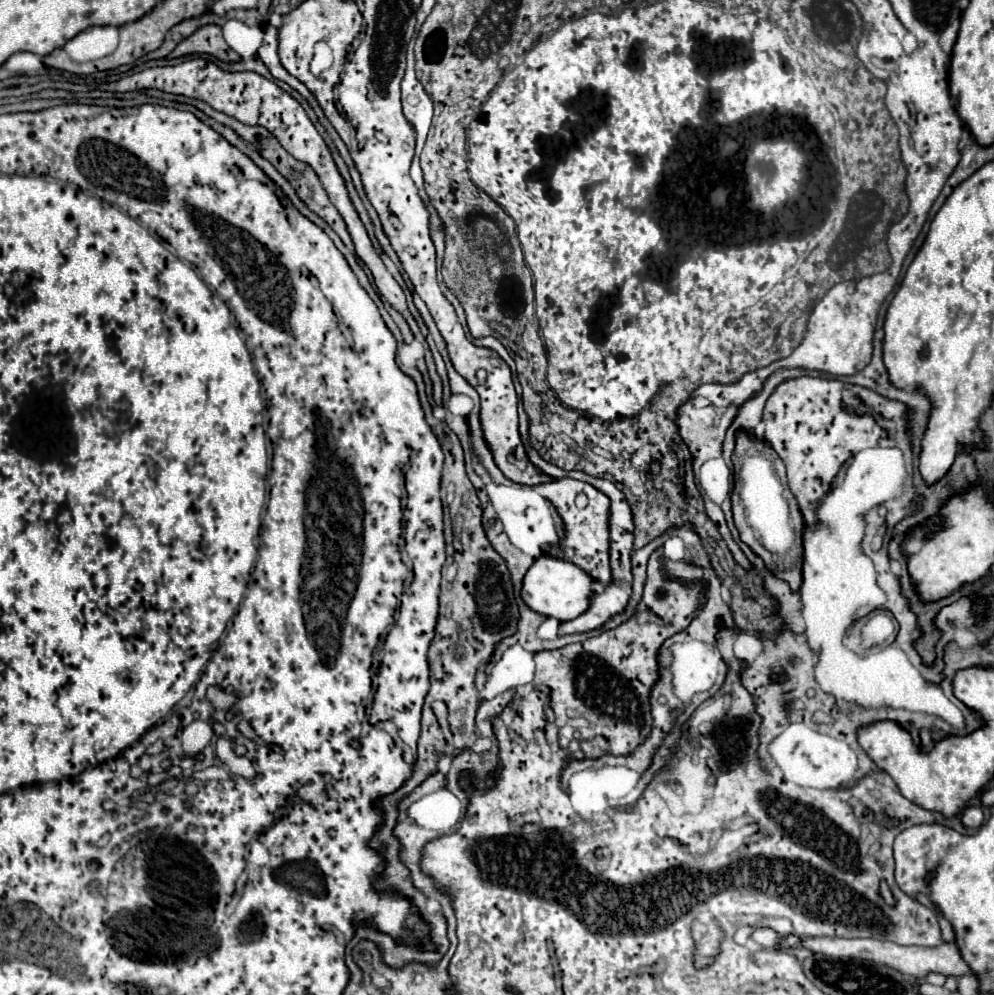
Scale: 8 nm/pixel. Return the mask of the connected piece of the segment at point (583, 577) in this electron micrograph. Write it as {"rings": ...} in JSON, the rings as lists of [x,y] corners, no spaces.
{"rings":[[[542,555],[526,571],[526,575],[522,579],[520,597],[524,599],[524,603],[532,611],[536,611],[544,617],[554,617],[558,621],[570,621],[570,619],[576,619],[580,613],[584,613],[588,609],[590,595],[592,595],[590,583],[592,583],[592,579],[588,577],[588,573],[578,569],[570,561],[562,561],[562,559],[556,559],[556,557],[550,557],[550,555]]]}

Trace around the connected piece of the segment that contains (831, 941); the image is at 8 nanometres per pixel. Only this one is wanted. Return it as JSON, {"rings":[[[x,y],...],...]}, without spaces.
{"rings":[[[758,927],[752,931],[750,939],[754,939],[760,947],[774,947],[774,945],[780,945],[780,947],[804,947],[812,953],[818,953],[818,955],[826,955],[826,957],[836,957],[836,959],[842,959],[842,957],[850,957],[850,959],[864,959],[868,963],[876,963],[876,965],[886,965],[886,967],[892,967],[900,973],[906,973],[906,975],[914,975],[914,977],[926,977],[930,971],[934,973],[942,973],[942,975],[954,975],[954,977],[960,977],[964,973],[970,973],[968,965],[964,963],[964,959],[960,957],[960,951],[956,949],[954,943],[942,943],[940,947],[902,947],[902,945],[896,945],[892,941],[882,941],[882,939],[844,939],[844,937],[798,937],[798,935],[780,935],[776,933],[774,929],[770,927]]]}

